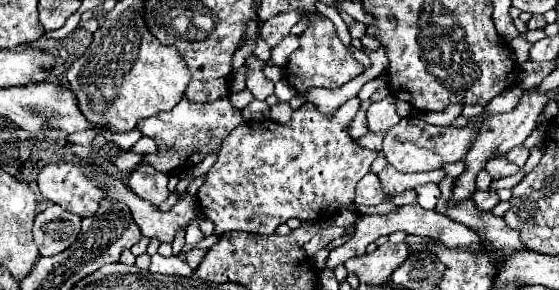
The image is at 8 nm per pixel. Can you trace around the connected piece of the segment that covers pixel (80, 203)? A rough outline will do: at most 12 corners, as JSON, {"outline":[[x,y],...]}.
{"outline":[[46,164],[36,184],[46,202],[92,216],[104,198],[82,166]]}

